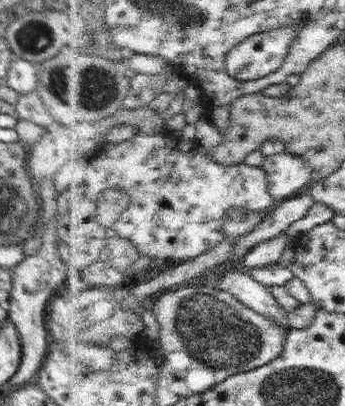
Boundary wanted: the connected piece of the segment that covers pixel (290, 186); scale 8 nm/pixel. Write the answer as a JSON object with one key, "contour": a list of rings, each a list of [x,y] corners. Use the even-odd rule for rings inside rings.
{"contour":[[[280,151],[263,162],[268,170],[270,189],[276,200],[284,202],[312,184],[312,164],[302,154]]]}

